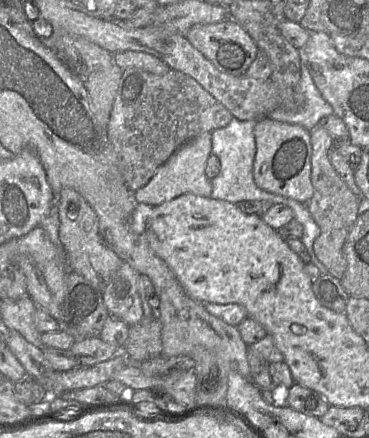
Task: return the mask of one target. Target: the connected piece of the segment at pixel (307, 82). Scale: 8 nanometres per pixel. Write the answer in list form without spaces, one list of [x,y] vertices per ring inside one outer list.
[[[301,52],[299,87],[304,96],[304,105],[295,111],[278,107],[269,113],[271,119],[298,124],[311,131],[322,117],[333,114],[332,106],[322,97],[310,75],[305,57]]]

